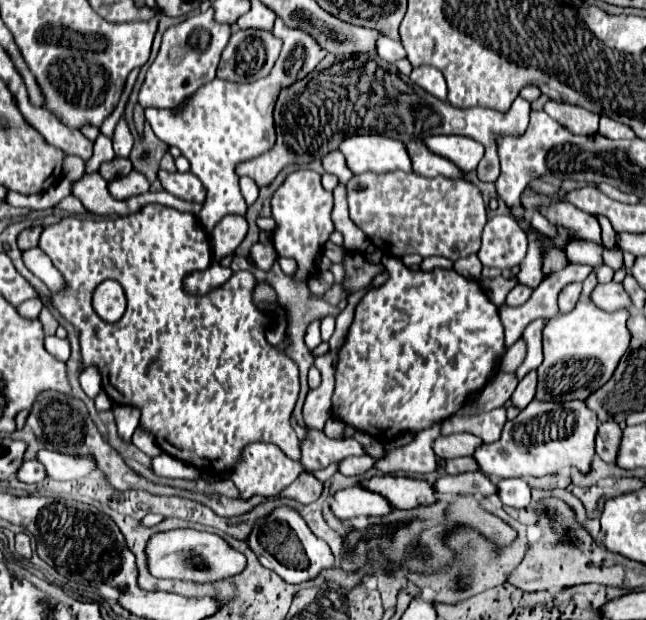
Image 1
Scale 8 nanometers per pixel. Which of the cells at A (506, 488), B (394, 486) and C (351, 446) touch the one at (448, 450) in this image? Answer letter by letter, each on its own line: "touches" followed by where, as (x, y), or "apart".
A: apart
B: apart
C: apart

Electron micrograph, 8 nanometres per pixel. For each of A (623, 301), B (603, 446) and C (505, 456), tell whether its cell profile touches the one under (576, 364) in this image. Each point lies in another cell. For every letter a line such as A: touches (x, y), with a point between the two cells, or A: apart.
A: touches (608, 311)
B: apart
C: touches (559, 401)

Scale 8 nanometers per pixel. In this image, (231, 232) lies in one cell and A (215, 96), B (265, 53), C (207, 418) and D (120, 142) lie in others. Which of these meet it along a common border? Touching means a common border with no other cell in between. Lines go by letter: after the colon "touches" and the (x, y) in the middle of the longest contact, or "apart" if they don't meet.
A: touches (223, 217)
B: apart
C: touches (209, 247)
D: apart

